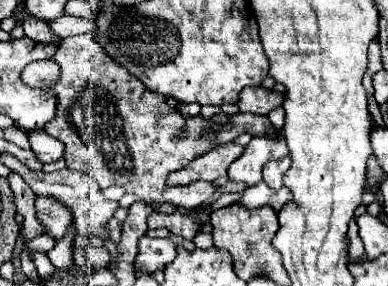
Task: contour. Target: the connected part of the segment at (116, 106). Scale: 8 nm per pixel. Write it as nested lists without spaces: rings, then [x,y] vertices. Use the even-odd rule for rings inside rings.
[[[91,33],[63,39],[51,59],[59,65],[61,75],[57,83],[49,85],[49,89],[57,95],[57,117],[49,121],[49,125],[45,125],[45,131],[65,143],[63,159],[67,161],[67,169],[87,173],[101,189],[121,185],[127,193],[133,193],[135,197],[139,197],[139,201],[145,201],[159,213],[175,213],[177,207],[167,203],[161,195],[167,175],[209,153],[215,145],[213,139],[205,133],[209,129],[215,129],[217,125],[227,123],[231,115],[221,111],[209,121],[205,121],[201,115],[183,117],[177,109],[167,105],[167,97],[161,97],[159,93],[149,93],[149,89],[145,89],[145,85],[137,77],[133,77],[123,65],[115,63]]]

